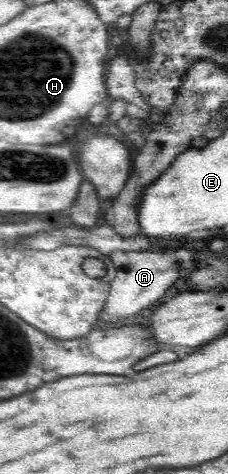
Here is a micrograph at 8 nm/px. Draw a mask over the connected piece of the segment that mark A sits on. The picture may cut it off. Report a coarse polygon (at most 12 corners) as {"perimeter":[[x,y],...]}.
{"perimeter":[[180,250],[116,251],[103,314],[136,316],[181,278]]}

